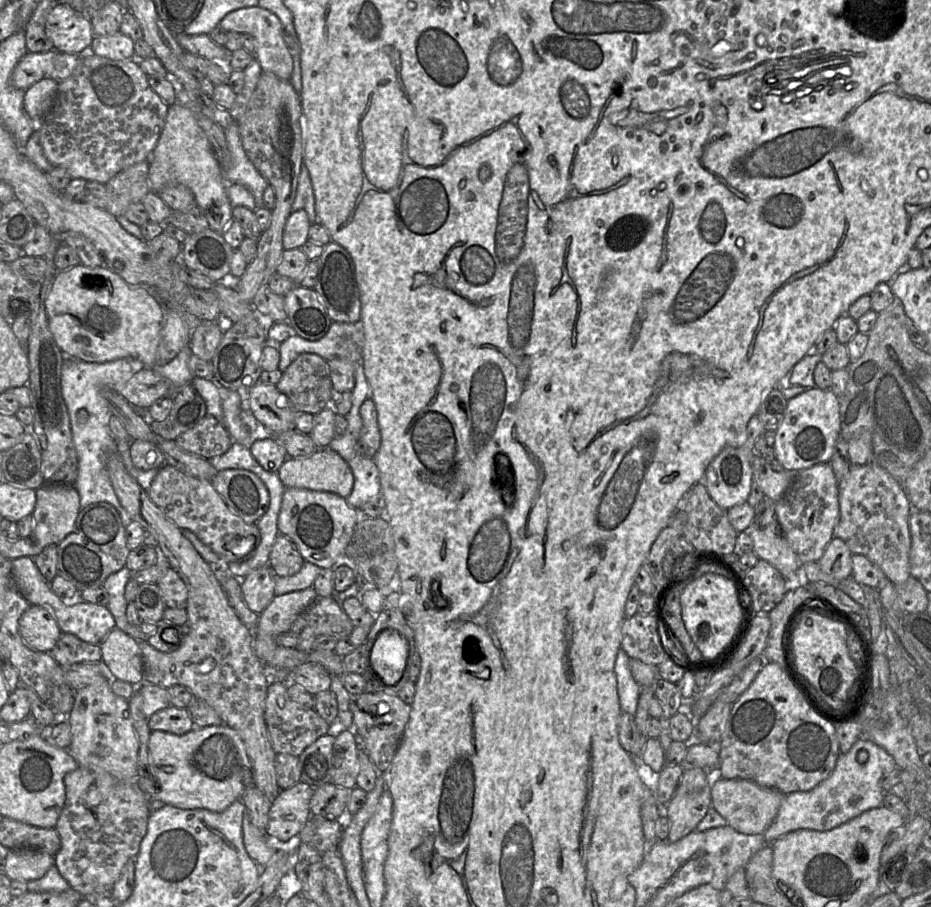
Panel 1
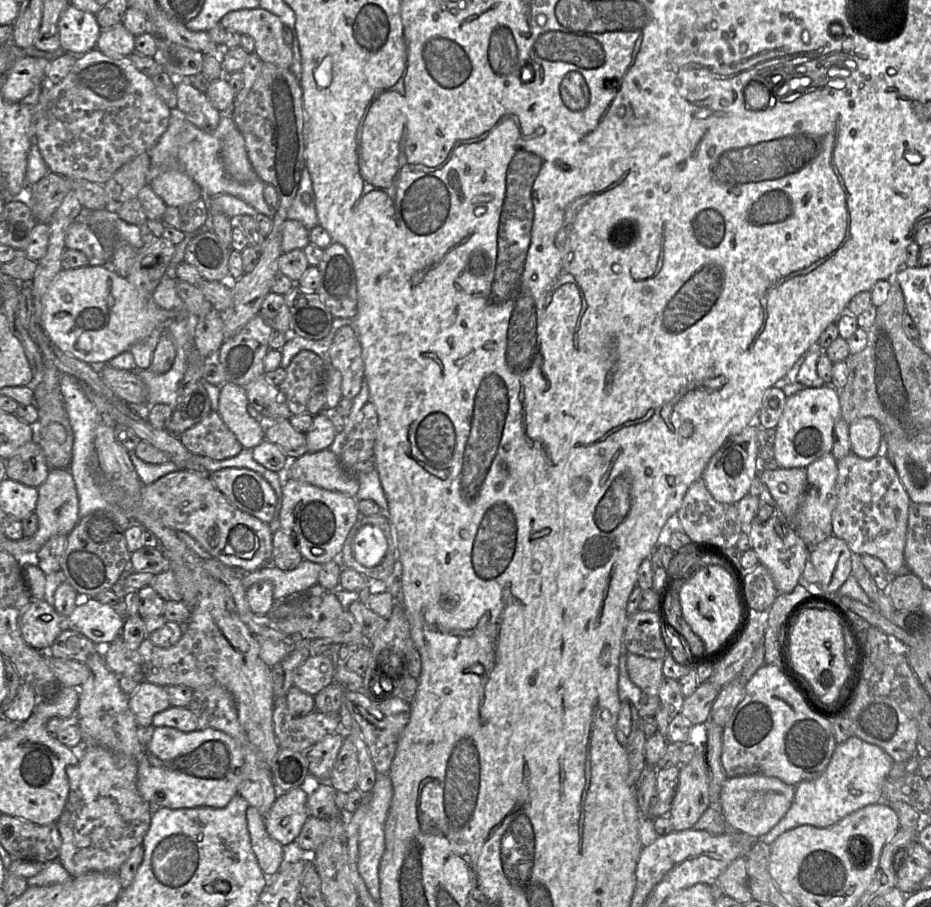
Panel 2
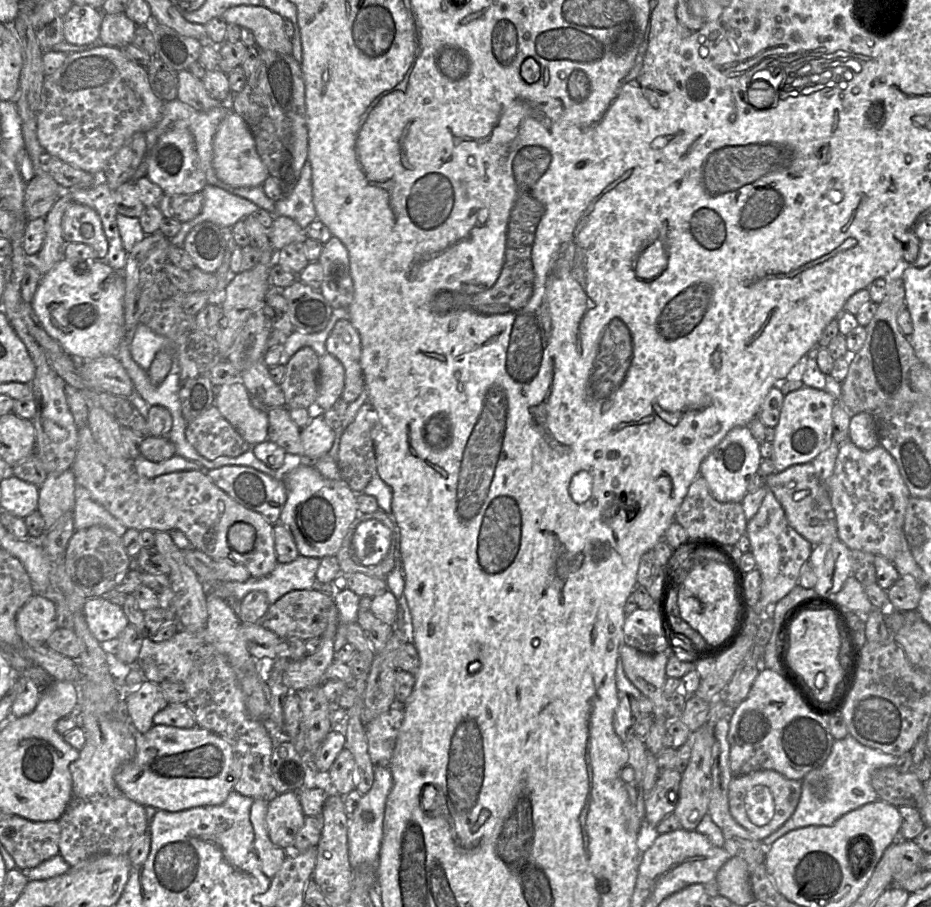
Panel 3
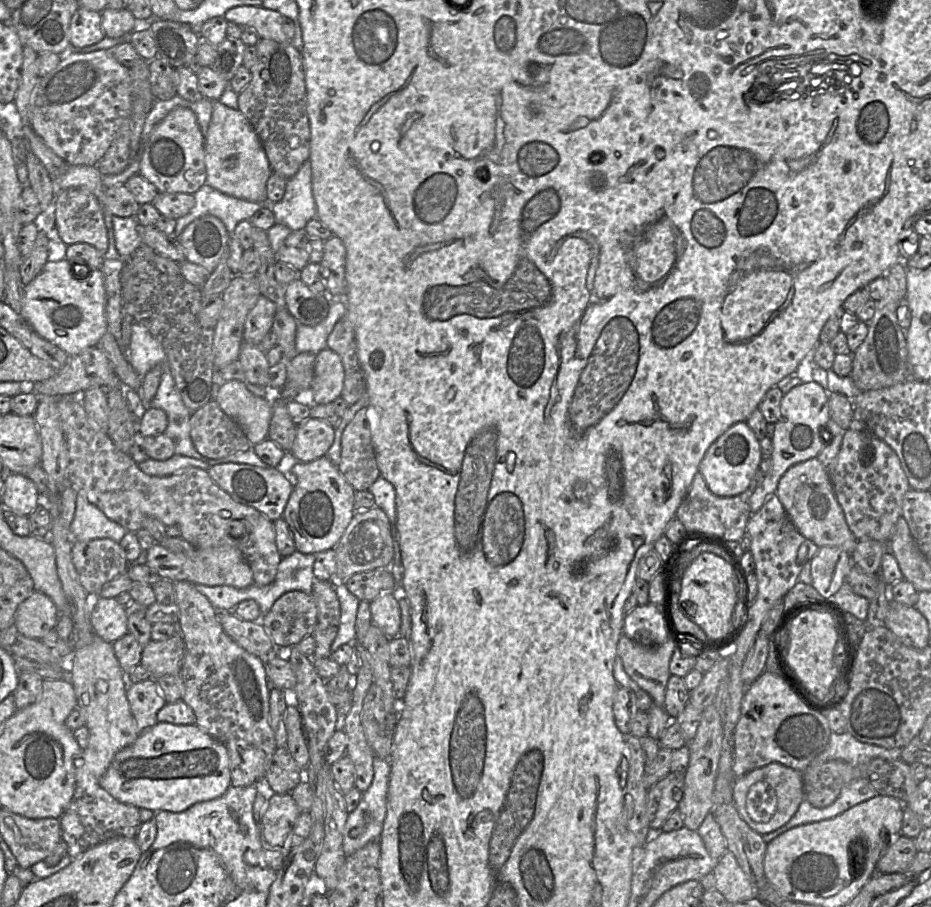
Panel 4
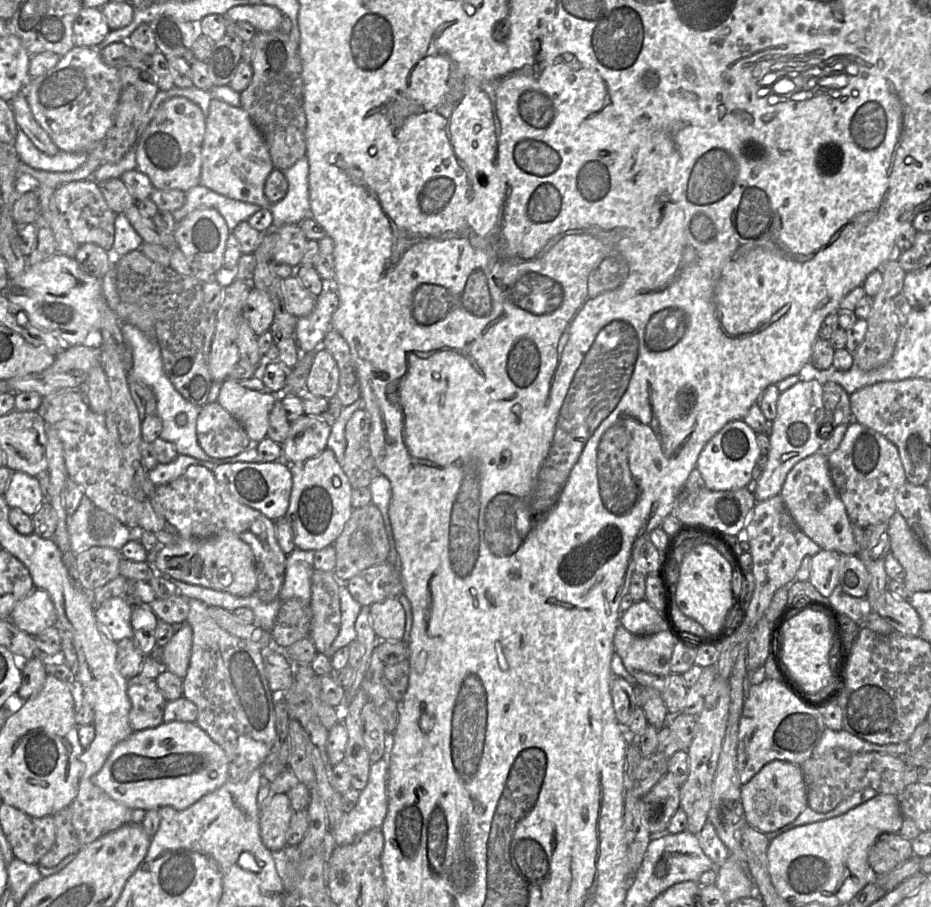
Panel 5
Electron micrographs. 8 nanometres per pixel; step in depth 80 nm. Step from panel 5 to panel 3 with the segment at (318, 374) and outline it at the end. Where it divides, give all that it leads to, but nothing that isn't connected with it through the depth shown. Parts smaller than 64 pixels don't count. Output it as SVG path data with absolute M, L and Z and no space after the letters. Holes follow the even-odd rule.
M329 353L320 357L319 393L315 401L316 411L332 409L334 403L342 397L345 371L339 360Z

